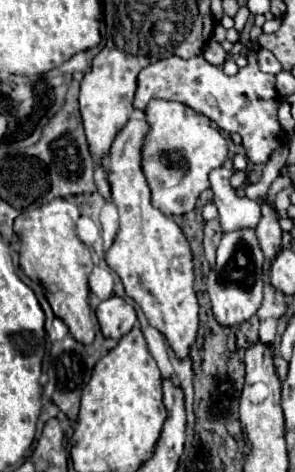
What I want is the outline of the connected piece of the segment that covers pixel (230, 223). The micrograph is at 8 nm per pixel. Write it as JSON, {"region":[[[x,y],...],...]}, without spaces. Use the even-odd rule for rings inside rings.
{"region":[[[222,165],[210,173],[210,187],[214,191],[214,205],[220,213],[222,231],[236,231],[244,227],[256,227],[260,221],[260,205],[248,197],[238,197],[230,185],[232,167]]]}

